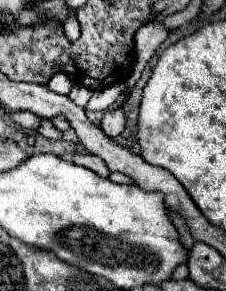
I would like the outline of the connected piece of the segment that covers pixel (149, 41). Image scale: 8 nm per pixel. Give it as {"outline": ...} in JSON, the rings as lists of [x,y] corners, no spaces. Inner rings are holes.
{"outline":[[[161,22],[147,23],[140,27],[135,33],[135,62],[127,81],[125,81],[126,91],[129,92],[140,79],[141,74],[159,46],[163,43],[162,35],[165,34],[165,40],[169,31]]]}

